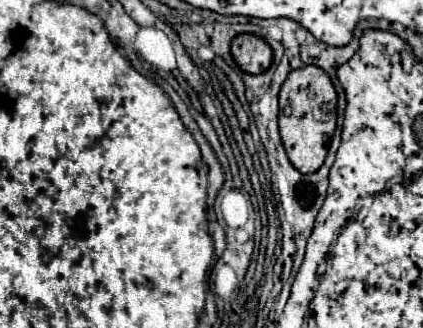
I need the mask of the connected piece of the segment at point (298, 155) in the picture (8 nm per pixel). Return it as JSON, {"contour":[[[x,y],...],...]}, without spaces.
{"contour":[[[304,65],[288,75],[280,89],[280,137],[282,145],[286,149],[286,155],[290,163],[302,171],[302,173],[314,173],[318,167],[322,167],[326,153],[328,153],[328,141],[326,133],[334,133],[336,129],[336,103],[338,95],[336,89],[326,75],[316,65]]]}

